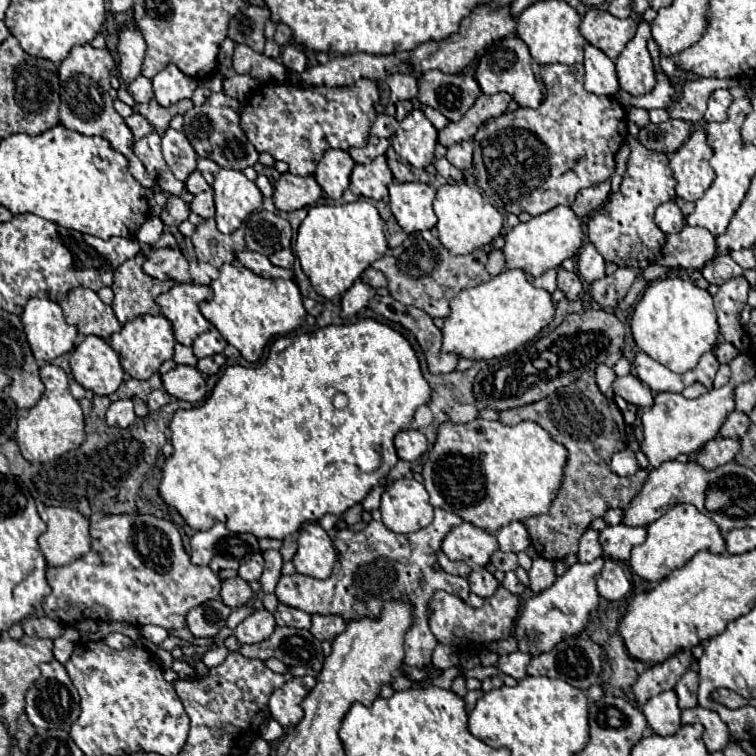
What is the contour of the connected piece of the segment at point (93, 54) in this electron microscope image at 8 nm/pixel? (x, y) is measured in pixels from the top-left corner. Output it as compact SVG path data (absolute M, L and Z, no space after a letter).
M91 44L85 46L75 46L69 56L61 62L59 66L59 80L61 80L61 108L59 108L59 120L65 128L77 130L85 136L103 136L111 142L115 150L127 156L129 160L129 170L133 178L145 186L145 188L155 188L155 180L147 174L145 166L133 152L133 134L127 128L125 120L115 112L113 100L109 96L109 68L113 66L113 58L109 56L107 50L95 50Z

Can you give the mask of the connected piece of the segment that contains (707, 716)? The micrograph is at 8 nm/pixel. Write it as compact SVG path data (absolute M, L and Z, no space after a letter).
M695 706L691 710L683 710L681 712L681 720L683 720L683 724L701 722L705 726L703 742L705 742L709 752L725 750L725 746L731 742L731 734L727 730L727 724L713 710L703 710L701 706Z

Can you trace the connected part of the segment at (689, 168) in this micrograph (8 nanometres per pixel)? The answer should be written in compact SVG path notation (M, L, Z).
M695 130L677 152L669 154L669 164L677 180L675 192L679 198L697 202L711 186L715 180L715 172L709 166L711 154L713 150L709 148L703 130Z

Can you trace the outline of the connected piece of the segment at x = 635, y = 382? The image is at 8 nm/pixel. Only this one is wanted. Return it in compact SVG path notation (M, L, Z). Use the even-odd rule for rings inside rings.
M633 374L629 376L623 376L623 378L617 378L613 382L613 390L617 396L621 396L625 402L629 404L635 404L639 408L649 408L653 404L653 396L651 396L651 390L639 380L635 378Z

